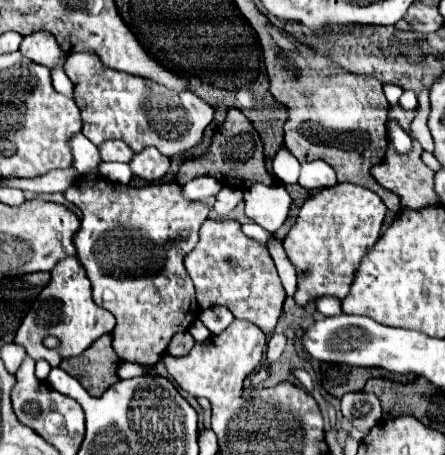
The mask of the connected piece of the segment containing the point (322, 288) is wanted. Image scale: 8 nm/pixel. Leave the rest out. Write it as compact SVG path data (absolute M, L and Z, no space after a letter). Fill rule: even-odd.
M338 183L312 195L300 207L300 215L284 239L288 259L300 275L294 295L296 303L304 307L322 295L344 299L350 291L362 257L380 237L384 217L386 209L382 199L360 185Z

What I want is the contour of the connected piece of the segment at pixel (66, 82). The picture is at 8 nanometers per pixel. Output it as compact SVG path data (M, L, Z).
M50 69L50 73L52 73L52 87L62 95L72 97L72 81L68 79L68 75L62 69Z

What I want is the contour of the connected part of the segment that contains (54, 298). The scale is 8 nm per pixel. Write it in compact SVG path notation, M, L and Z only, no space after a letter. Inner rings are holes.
M66 257L64 261L58 261L54 265L54 269L50 271L50 275L52 275L50 283L40 291L40 295L32 303L32 309L24 317L22 325L18 327L14 343L22 345L32 359L36 359L36 361L44 359L52 367L58 367L62 359L80 355L98 337L112 333L116 321L114 321L112 313L108 313L102 307L96 307L96 303L92 301L90 281L84 273L84 267L78 263L76 257ZM48 335L54 335L60 339L60 345L56 349L46 349L42 345L42 339Z

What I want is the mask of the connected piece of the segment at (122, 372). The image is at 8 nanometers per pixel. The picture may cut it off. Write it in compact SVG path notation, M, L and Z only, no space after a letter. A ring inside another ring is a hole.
M120 363L120 369L118 369L120 379L138 377L138 375L144 375L144 373L146 373L146 369L140 363Z

